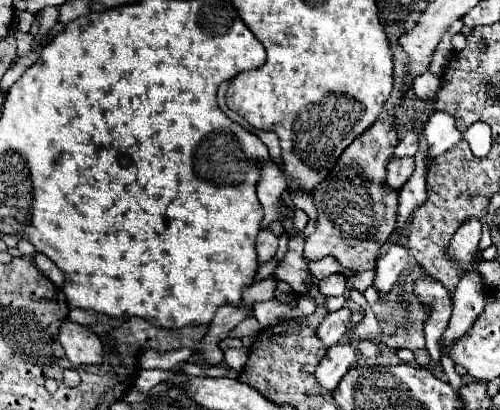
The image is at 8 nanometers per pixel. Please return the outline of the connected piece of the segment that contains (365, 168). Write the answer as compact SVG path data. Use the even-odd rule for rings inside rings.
M382 114L350 148L344 150L330 176L312 192L318 210L316 232L306 240L304 260L316 262L334 256L342 268L354 272L372 270L382 244L390 238L396 226L398 192L386 186L386 162L398 144L398 134L392 130L392 116Z

